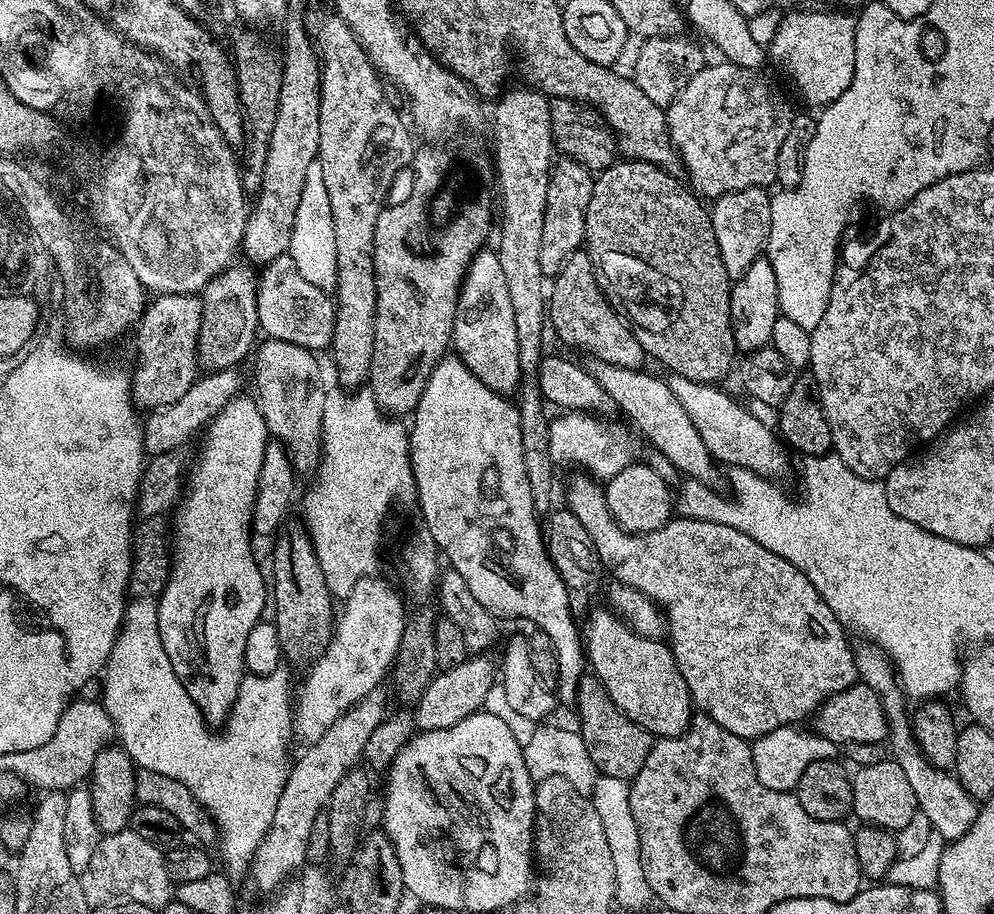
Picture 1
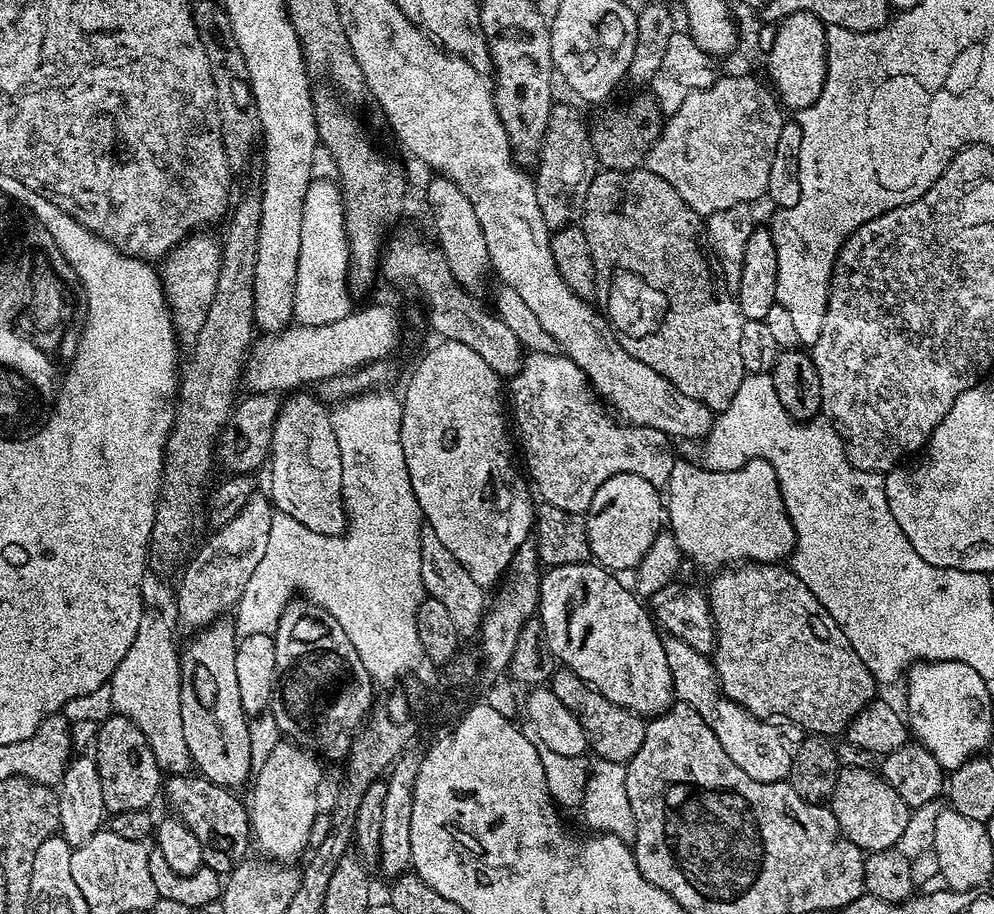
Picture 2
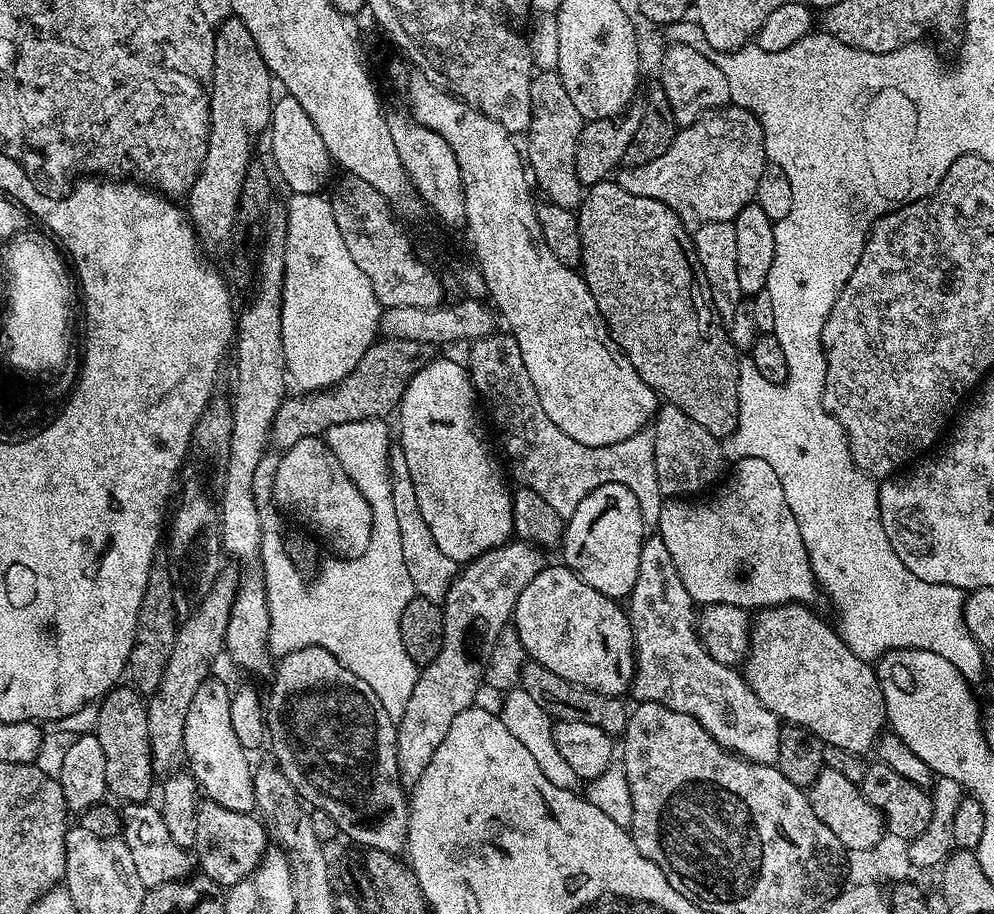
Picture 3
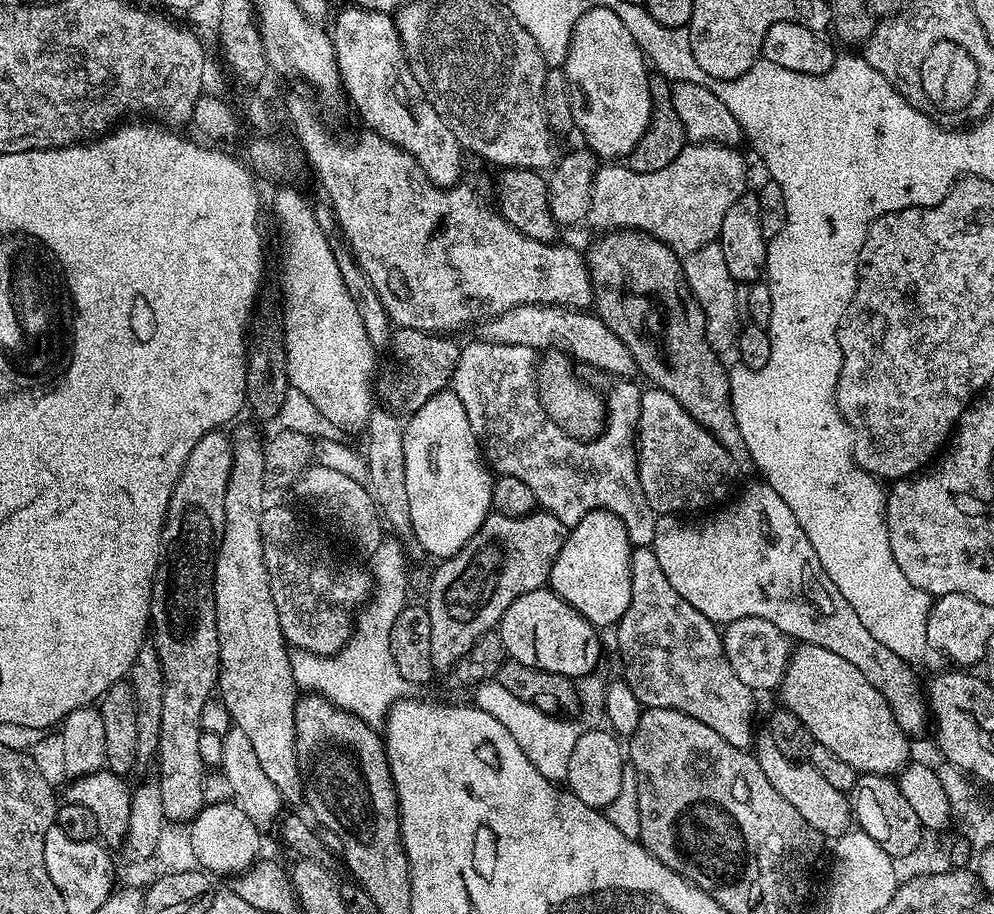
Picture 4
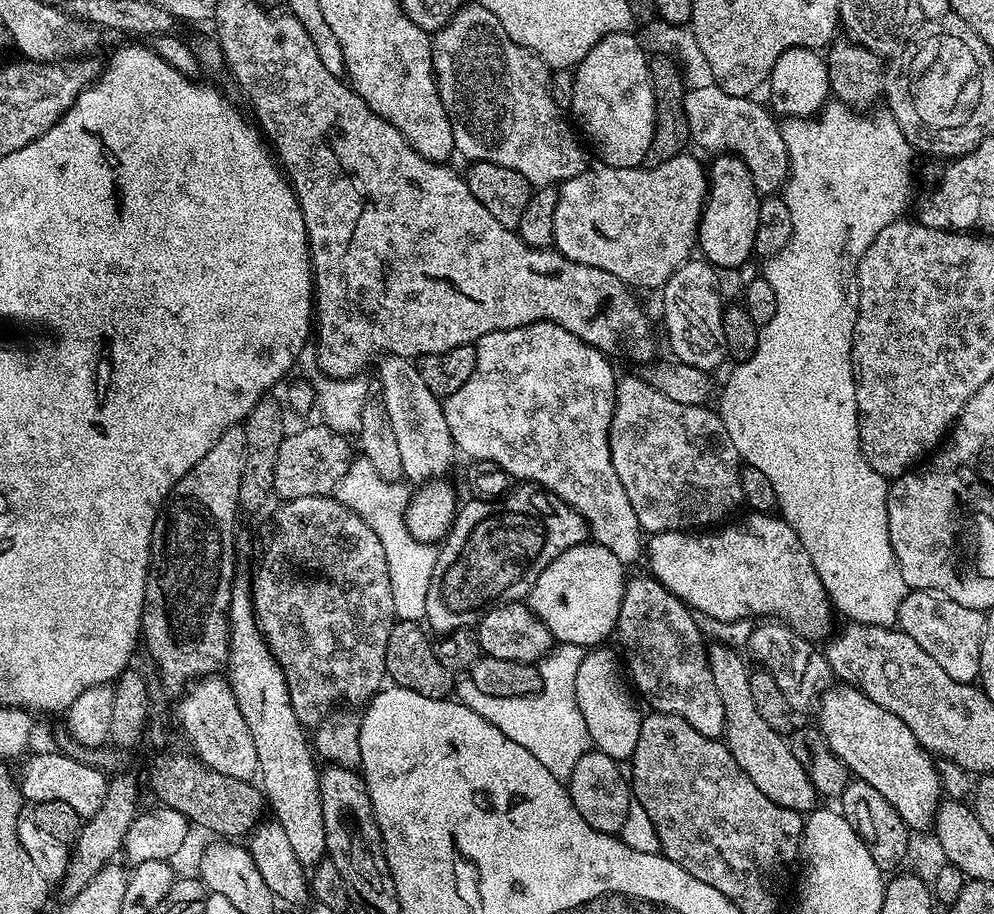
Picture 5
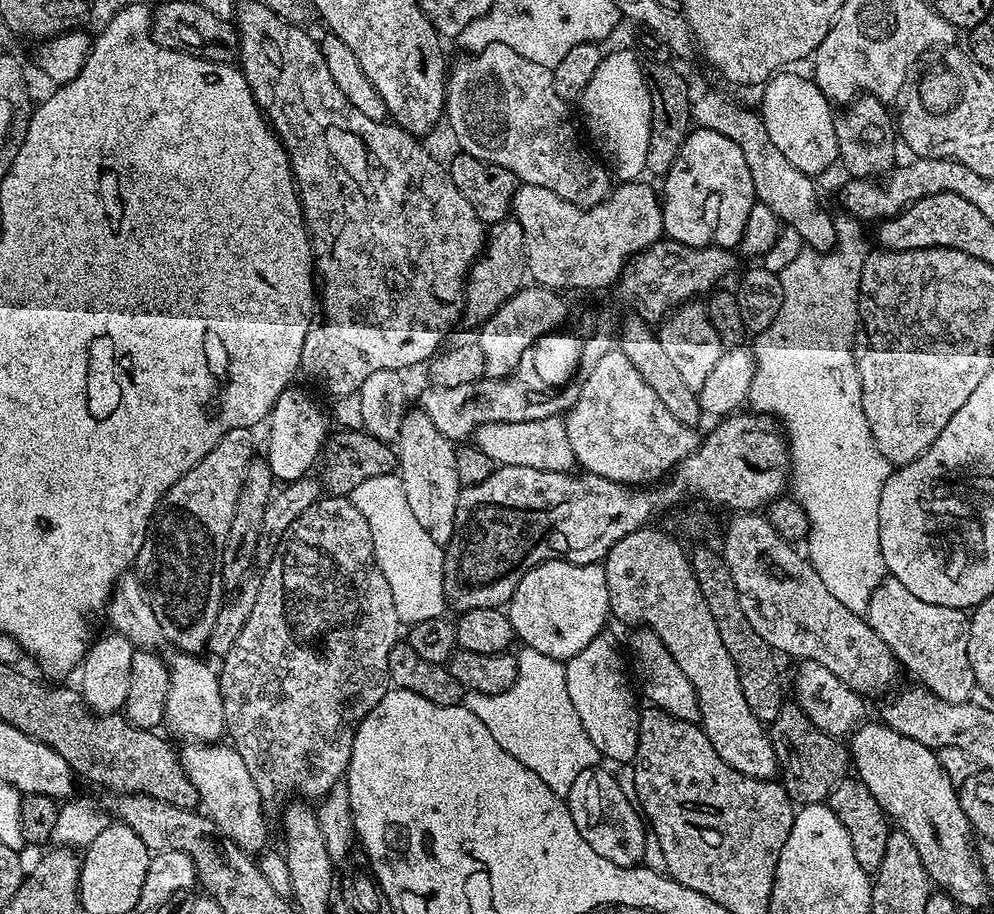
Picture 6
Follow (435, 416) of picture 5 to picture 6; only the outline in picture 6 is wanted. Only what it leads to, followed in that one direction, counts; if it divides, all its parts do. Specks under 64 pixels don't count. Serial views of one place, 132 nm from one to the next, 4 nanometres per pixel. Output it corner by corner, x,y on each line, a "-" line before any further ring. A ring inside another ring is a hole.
422,410
412,411
405,413
396,439
398,475
414,518
434,542
444,546
453,536
458,494
462,487
455,473
456,448
453,441
438,432
438,428

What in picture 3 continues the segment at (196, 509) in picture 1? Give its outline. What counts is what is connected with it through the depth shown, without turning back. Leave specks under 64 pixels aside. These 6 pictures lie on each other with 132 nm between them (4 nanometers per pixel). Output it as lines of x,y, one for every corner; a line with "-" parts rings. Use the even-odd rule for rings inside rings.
209,678
198,686
194,693
194,702
190,702
190,714
186,714
186,730
184,731
184,751
183,755
188,756
187,771
200,785
200,791
205,797
222,806
226,810
235,812
251,813
256,808
255,788
254,788
254,764
248,761
249,753
244,750
238,737
234,734
233,723
230,722
230,706
233,693
220,680

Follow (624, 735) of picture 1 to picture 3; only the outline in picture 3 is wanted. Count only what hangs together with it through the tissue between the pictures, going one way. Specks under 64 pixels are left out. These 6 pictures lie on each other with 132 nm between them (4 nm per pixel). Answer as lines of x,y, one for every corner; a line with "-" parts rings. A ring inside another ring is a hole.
528,660
522,666
519,687
524,688
526,694
530,694
530,698
534,698
534,702
538,702
538,706
542,706
542,710
546,710
548,715
556,720
581,720
582,722
590,722
590,726
598,726
598,730
607,732
613,738
619,737
628,725
630,708
629,705
626,706
623,704
623,699
620,696
607,696
601,692
590,690
586,686
578,686
574,682
566,682
566,678
554,674
554,670
546,670
546,666
542,666
536,660

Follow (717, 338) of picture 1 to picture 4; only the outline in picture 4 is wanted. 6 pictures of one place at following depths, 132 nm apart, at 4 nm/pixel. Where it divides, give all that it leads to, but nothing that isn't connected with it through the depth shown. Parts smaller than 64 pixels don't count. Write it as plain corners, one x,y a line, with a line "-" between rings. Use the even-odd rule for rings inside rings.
608,230
601,236
604,237
594,241
586,251
595,315
603,324
610,326
610,330
614,330
622,342
626,342
630,354
634,354
639,375
644,375
651,387
661,388
670,394
670,398
680,403
682,410
689,412
710,434
714,434
714,438
718,438
724,449
740,456
740,448
744,448
746,442
742,442
742,432
738,430
732,413
734,384
728,381
728,372
720,361
723,359
706,338
706,318
702,314
702,306
688,289
681,257
670,246
647,232

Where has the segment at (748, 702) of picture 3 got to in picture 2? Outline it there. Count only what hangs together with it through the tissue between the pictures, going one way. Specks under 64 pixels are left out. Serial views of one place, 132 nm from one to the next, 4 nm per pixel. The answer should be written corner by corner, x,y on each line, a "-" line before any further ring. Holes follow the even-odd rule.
671,638
664,640
666,662
670,664
672,690
677,701
690,705
698,714
702,714
702,722
714,730
714,738
722,742
722,750
726,750
726,761
732,766
742,769
742,776
747,776
753,785
758,782
787,781
792,769
792,759
796,756
796,748
806,735
803,728
787,722
762,720
759,716
751,716
742,706
738,706
726,695
721,694
720,681
717,680
714,664
705,653
690,650
686,642
678,642

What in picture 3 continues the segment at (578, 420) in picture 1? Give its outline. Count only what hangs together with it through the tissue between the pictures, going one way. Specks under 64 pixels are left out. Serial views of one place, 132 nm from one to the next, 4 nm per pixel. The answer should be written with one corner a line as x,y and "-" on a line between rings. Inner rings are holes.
493,334
484,336
475,341
472,348
472,364
470,363
470,375
472,387
476,389
476,395
488,407
496,428
500,431
500,440
504,443
504,452
512,463
512,472
520,479
523,487
534,490
549,506
554,506
558,514
565,518
572,516
574,510
578,510
578,502
586,498
598,486
603,484
621,484
630,490
634,490
634,498
638,498
638,506
642,510
642,518
645,525
652,526
659,521
660,509
664,507
665,497
660,495
658,486
658,474
654,462
654,438
651,431
645,430
634,434
628,440
623,440
610,446
591,448
582,446
582,442
574,442
550,418
546,418
546,410
542,410
542,402
538,402
538,394
534,390
534,382
530,382
530,374
526,374
526,362
522,362
522,350
518,350
518,342
511,334

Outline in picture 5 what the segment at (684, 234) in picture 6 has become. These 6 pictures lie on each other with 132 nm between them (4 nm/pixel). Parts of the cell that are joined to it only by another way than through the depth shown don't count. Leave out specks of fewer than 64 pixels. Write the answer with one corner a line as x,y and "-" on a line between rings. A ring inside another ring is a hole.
720,154
710,164
708,199
700,215
698,248
703,259
717,269
737,270
754,256
754,233
758,231
758,206
762,199
757,192
750,170
737,156

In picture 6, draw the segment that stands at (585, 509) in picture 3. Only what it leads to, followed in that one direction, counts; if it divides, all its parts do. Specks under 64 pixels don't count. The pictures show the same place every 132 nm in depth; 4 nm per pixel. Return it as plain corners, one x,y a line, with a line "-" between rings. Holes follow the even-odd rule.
554,559
525,574
509,598
506,611
510,626
516,631
516,640
523,647
538,650
546,658
567,662
605,631
604,623
610,620
609,606
603,563
572,564

